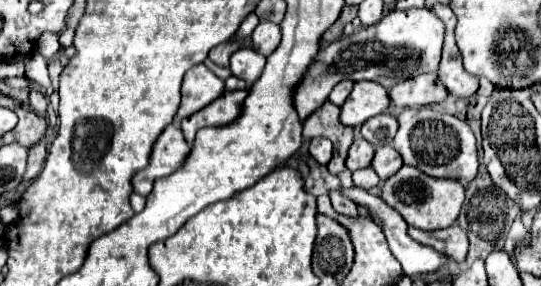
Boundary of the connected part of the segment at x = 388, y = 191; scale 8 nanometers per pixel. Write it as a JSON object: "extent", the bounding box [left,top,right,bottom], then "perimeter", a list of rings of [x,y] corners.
{"extent":[380,167,464,231],"perimeter":[[[402,167],[380,187],[380,197],[390,207],[394,207],[408,225],[418,227],[422,231],[436,231],[450,227],[462,209],[464,203],[464,187],[458,179],[430,179],[430,175],[422,175],[416,167]]]}

